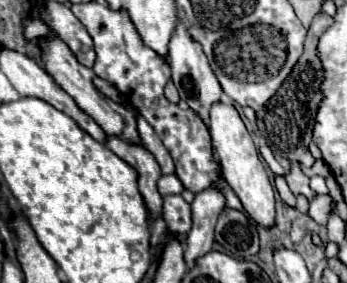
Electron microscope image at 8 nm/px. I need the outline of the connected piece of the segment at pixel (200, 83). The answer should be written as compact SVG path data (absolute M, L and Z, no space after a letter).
M182 20L176 24L174 32L172 32L172 40L168 44L168 58L170 58L170 70L172 70L172 82L180 94L180 98L200 114L200 118L208 124L208 112L210 106L214 102L218 102L222 98L222 88L200 48L200 44L196 40L192 40L192 36L188 34L188 30L184 28Z

